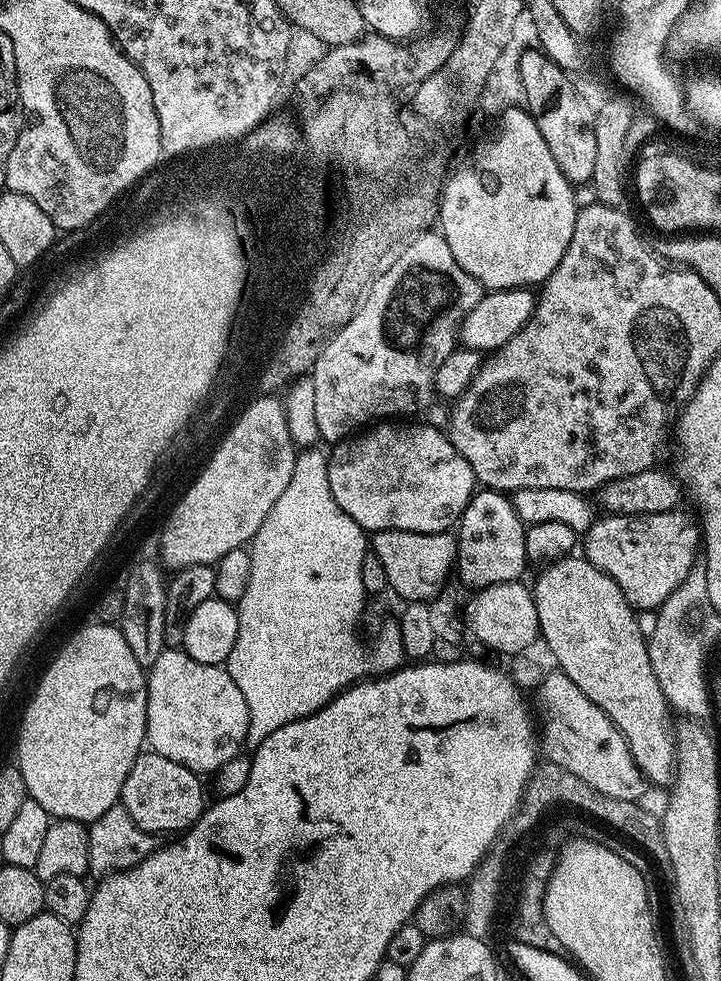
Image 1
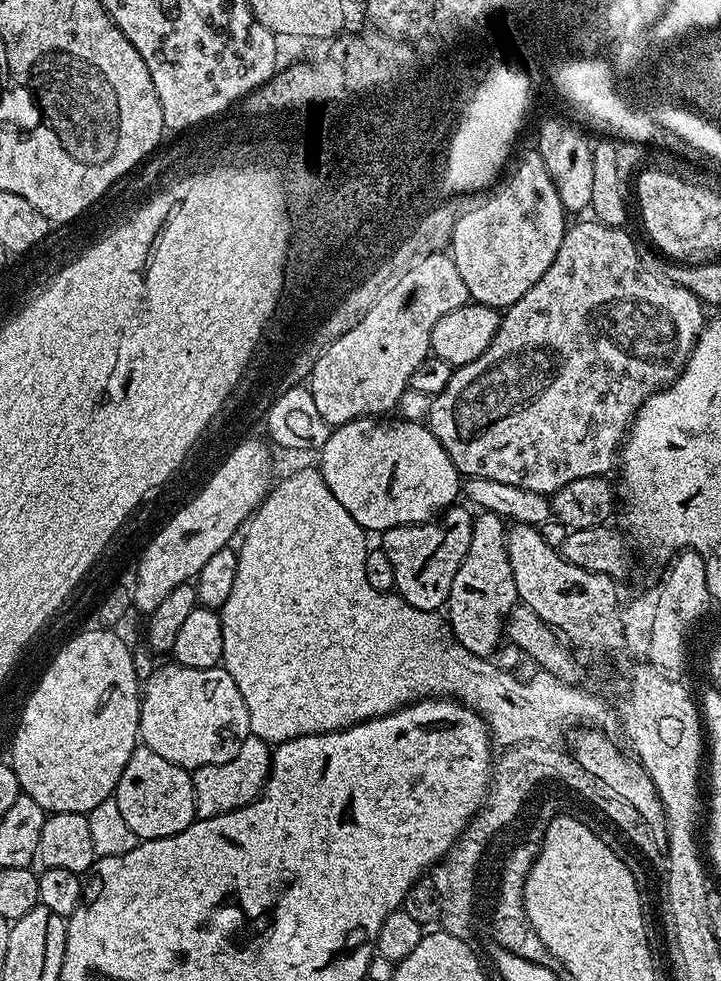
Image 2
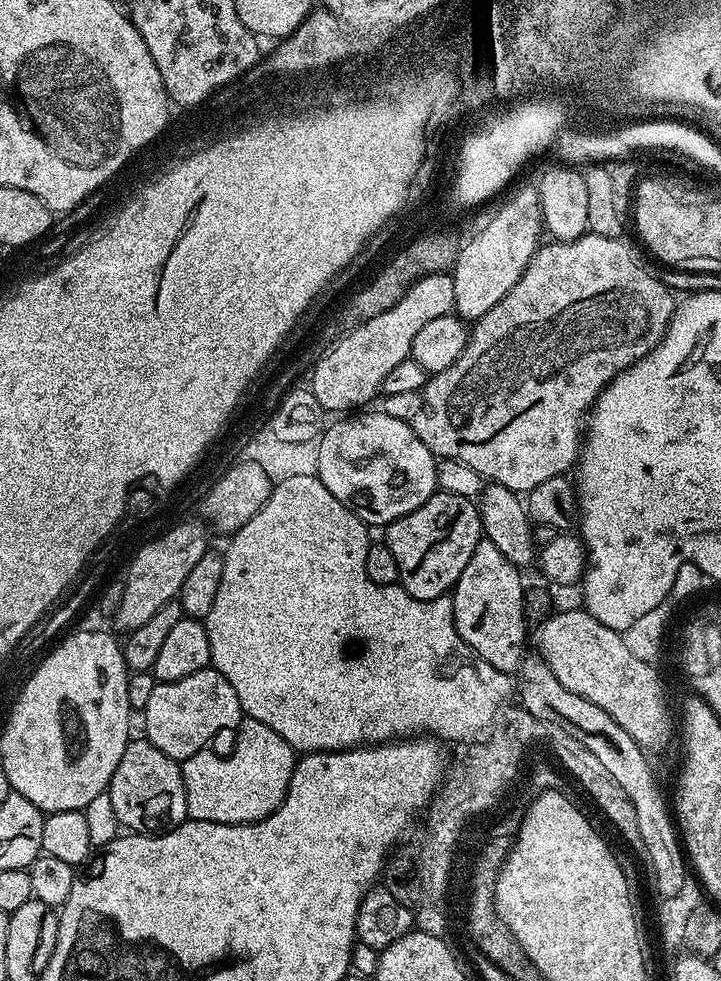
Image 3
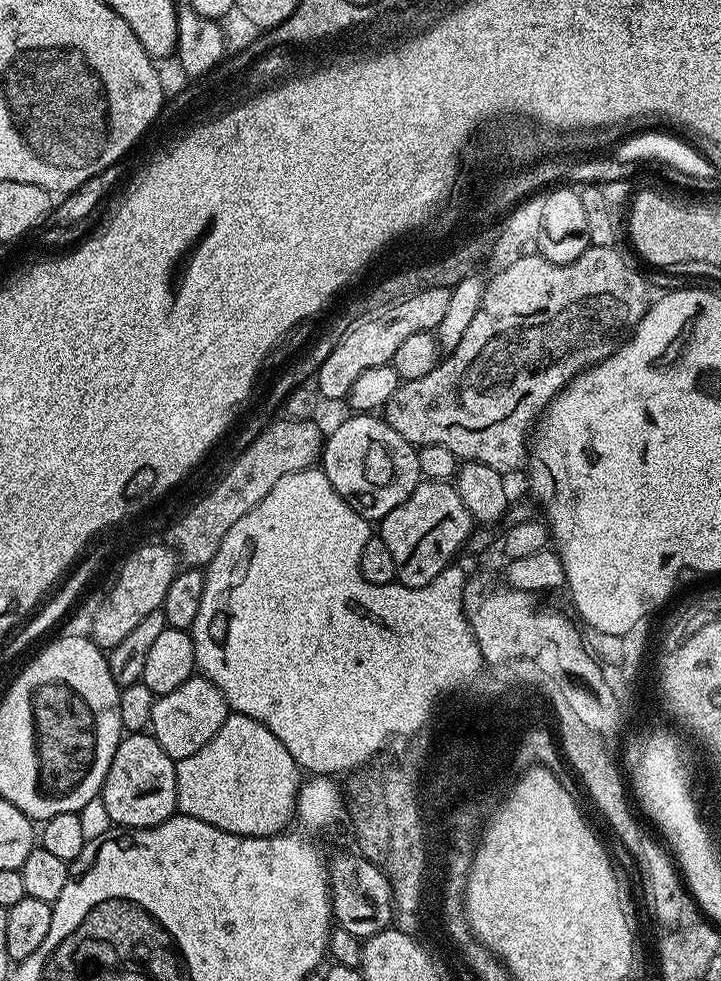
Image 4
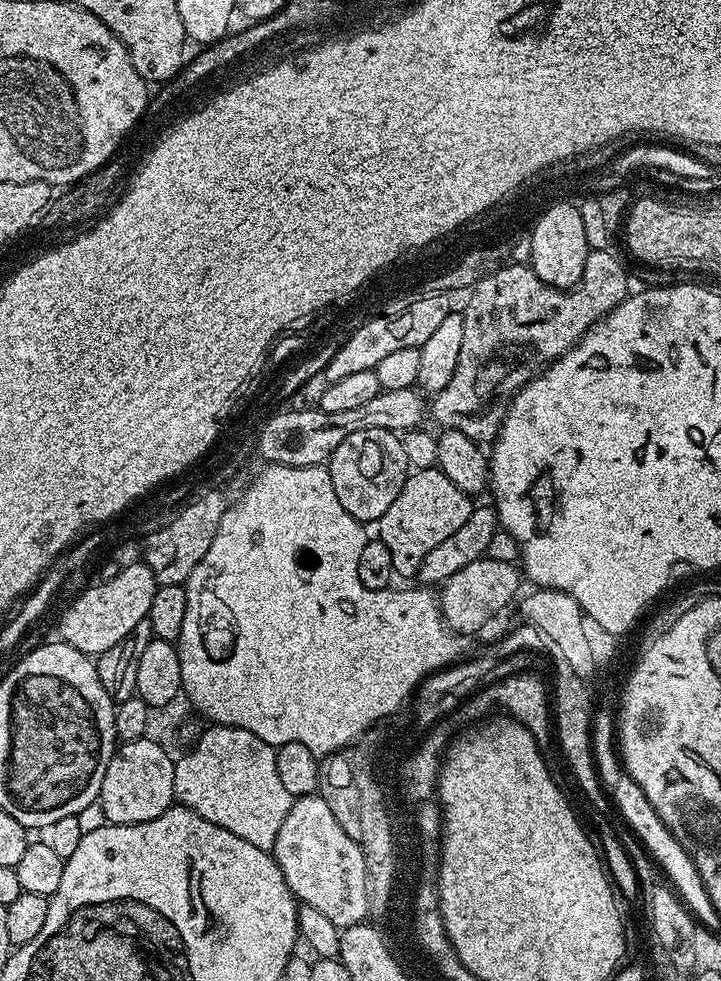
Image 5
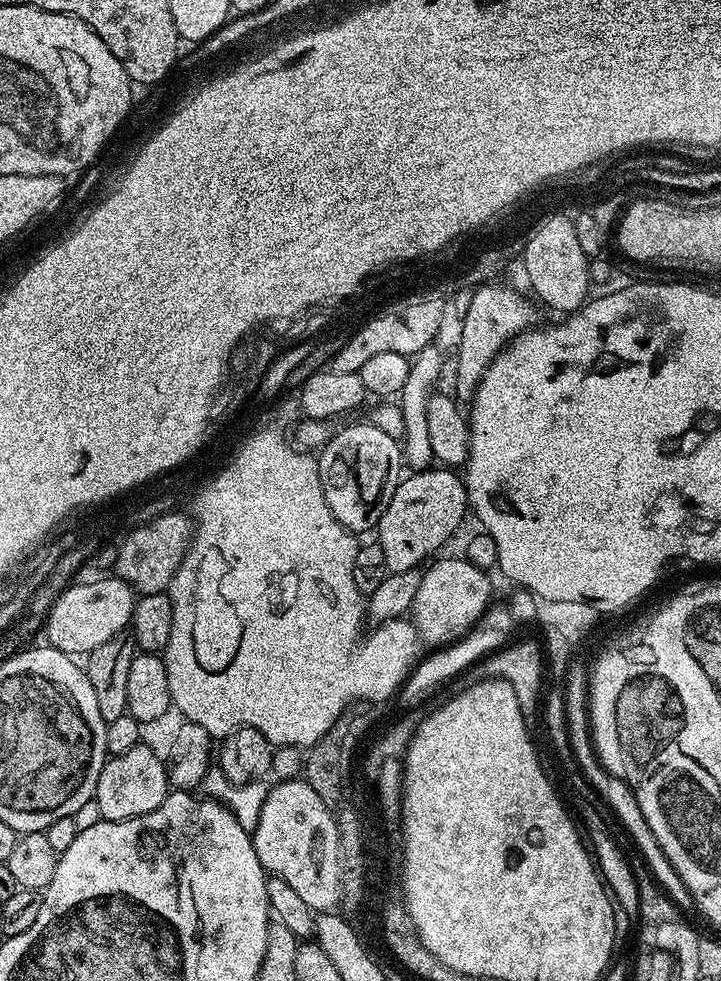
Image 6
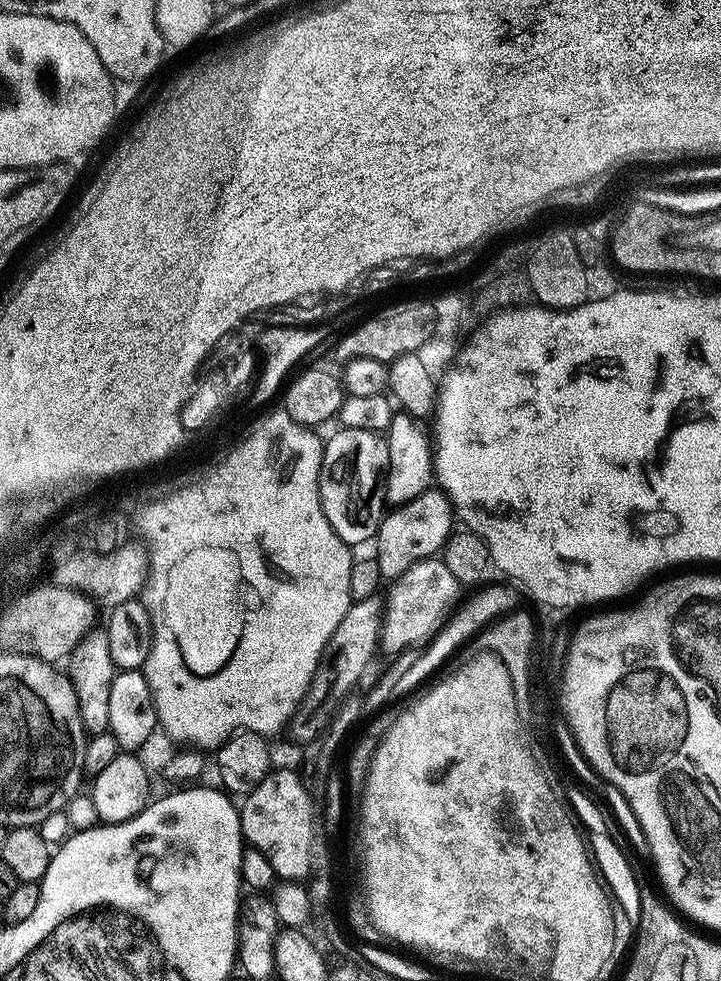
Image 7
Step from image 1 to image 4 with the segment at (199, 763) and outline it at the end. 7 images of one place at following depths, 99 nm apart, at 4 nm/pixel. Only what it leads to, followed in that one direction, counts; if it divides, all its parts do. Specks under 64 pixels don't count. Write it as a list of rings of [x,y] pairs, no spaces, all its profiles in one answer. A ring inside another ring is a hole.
[[[193,676],[177,690],[157,697],[151,712],[150,730],[162,750],[175,762],[200,750],[218,732],[229,713],[227,700],[221,691],[207,677]]]

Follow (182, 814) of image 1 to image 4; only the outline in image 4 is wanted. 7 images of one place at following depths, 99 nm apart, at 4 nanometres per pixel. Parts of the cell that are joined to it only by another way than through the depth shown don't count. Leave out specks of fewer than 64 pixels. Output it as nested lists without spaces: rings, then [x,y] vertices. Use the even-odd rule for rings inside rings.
[[[128,734],[121,739],[118,750],[110,762],[110,770],[100,789],[99,799],[106,802],[113,825],[122,828],[153,828],[166,822],[176,811],[175,763],[152,734]]]

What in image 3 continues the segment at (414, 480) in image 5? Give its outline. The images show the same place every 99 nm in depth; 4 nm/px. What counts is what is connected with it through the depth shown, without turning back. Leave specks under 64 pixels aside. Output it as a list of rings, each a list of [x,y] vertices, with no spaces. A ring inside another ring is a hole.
[[[433,491],[433,496],[425,495],[421,499],[418,510],[390,522],[383,529],[382,543],[394,554],[394,562],[398,562],[400,575],[399,587],[406,590],[415,600],[433,600],[439,596],[447,596],[457,584],[461,583],[466,566],[470,562],[470,554],[480,545],[484,527],[480,521],[480,509],[467,496]]]

